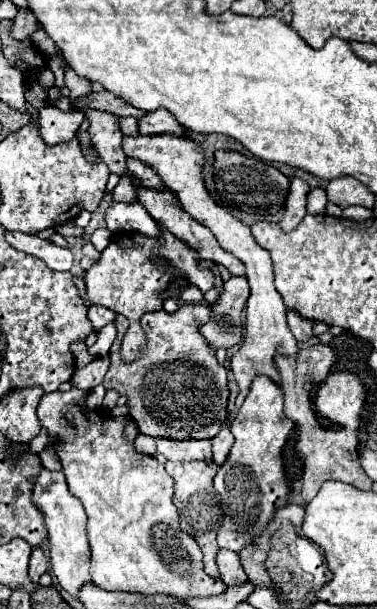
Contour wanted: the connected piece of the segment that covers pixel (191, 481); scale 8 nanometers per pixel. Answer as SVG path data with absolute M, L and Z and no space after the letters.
M166 462L168 474L174 478L174 506L180 512L180 526L186 534L192 534L192 538L198 542L200 550L204 552L204 570L210 578L220 580L218 566L216 566L216 532L220 530L220 522L224 518L220 496L216 494L216 488L212 486L212 478L218 470L218 466L208 466L206 462Z

